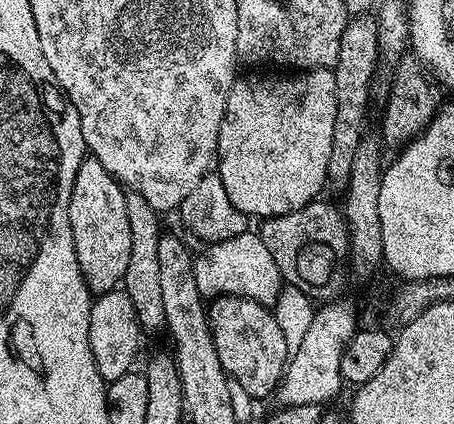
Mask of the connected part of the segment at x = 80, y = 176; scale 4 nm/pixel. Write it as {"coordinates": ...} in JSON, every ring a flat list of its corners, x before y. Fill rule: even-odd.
{"coordinates":[[85,156,74,175,74,187,70,195,68,218,74,239,74,251,78,259,78,267,82,271,88,292,93,295,109,293,123,282,126,267,130,263,130,215,126,215,126,189,115,177,98,163,94,156]]}

